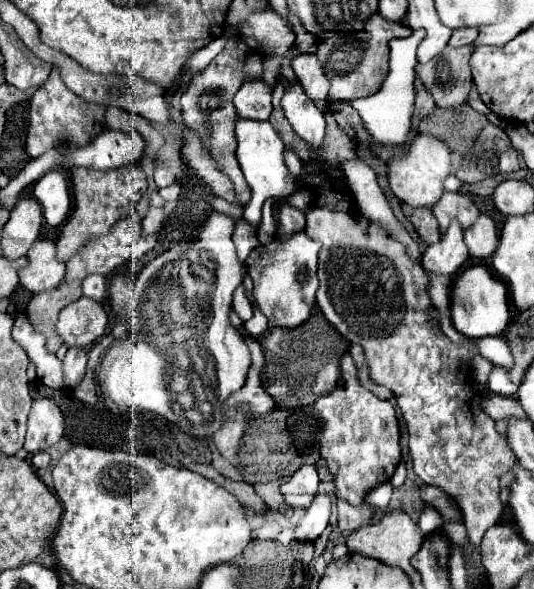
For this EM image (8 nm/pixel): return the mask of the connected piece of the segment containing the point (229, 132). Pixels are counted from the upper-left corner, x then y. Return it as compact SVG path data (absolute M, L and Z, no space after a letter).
M239 35L227 37L227 43L223 51L207 65L205 71L197 73L185 93L181 95L181 117L183 123L195 131L201 137L201 143L205 149L209 149L211 159L215 165L231 179L235 197L241 205L249 201L249 187L245 185L241 167L235 157L237 139L235 139L235 125L237 125L237 109L233 107L233 97L239 91L239 85L247 79L257 79L263 73L263 59L259 53L249 53L245 49L245 43L239 39Z

